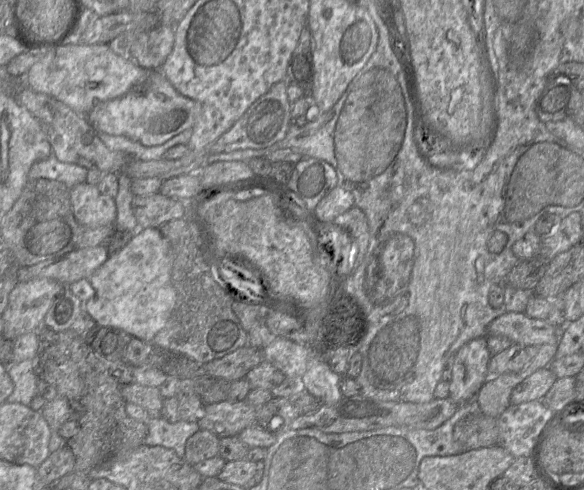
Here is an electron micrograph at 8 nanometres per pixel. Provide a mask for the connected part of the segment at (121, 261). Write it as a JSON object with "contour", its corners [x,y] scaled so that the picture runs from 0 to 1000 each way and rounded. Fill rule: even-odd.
{"contour":[[[238,465],[226,488],[190,518],[151,569],[161,602],[142,631],[166,663],[193,667],[259,700],[293,647],[303,614],[295,578],[296,510],[272,465]]]}

